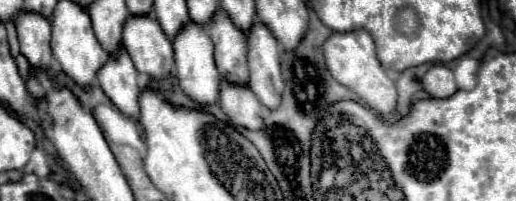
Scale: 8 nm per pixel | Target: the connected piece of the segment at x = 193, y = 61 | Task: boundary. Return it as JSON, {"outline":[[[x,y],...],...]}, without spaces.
{"outline":[[[188,22],[182,28],[182,32],[174,38],[174,58],[176,58],[176,76],[178,76],[182,92],[186,96],[190,96],[200,106],[218,104],[220,72],[216,72],[212,40],[208,40],[208,34],[202,26],[198,26],[194,22]]]}

